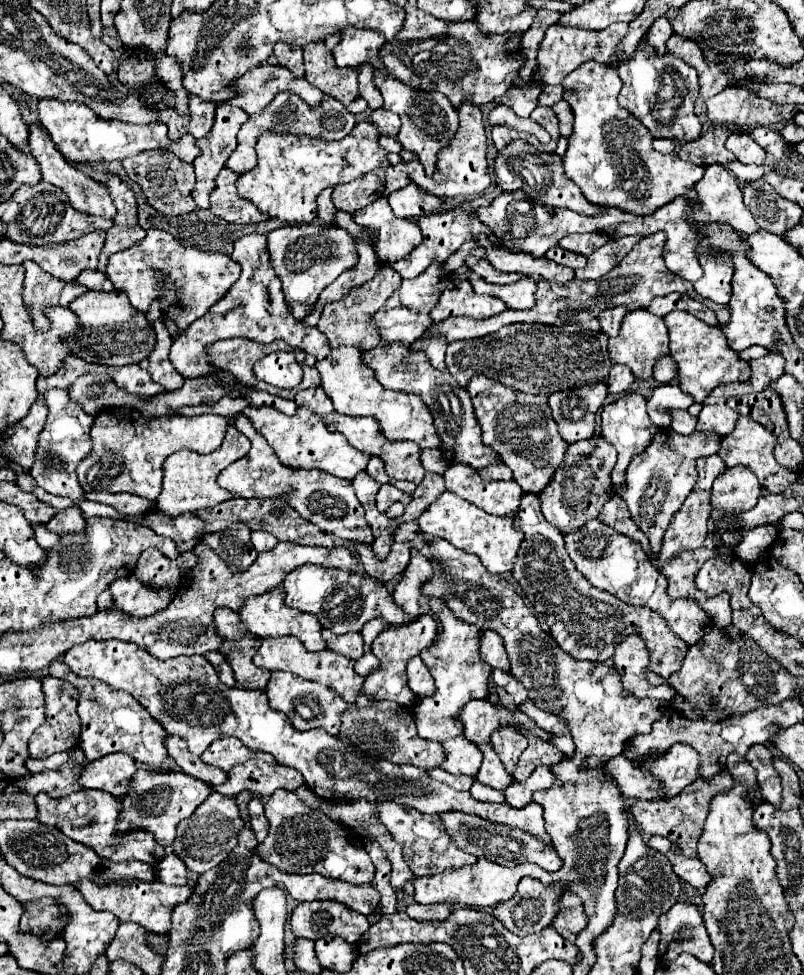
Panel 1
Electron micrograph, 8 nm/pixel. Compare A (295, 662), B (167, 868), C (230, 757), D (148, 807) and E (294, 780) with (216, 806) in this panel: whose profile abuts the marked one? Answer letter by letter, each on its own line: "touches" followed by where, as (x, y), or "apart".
A: apart
B: touches (179, 858)
C: apart
D: touches (186, 818)
E: touches (222, 794)

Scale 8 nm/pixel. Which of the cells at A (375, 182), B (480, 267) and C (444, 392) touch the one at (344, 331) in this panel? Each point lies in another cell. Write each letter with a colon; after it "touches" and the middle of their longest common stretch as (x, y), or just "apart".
A: apart
B: apart
C: touches (372, 348)

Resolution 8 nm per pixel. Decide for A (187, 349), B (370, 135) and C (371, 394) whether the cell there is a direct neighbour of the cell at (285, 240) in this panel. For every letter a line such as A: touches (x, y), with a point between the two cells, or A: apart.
A: touches (280, 281)
B: touches (296, 223)
C: apart

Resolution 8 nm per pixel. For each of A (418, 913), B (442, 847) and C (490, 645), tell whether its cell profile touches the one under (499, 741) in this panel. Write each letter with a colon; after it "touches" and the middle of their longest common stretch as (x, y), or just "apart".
A: apart
B: apart
C: apart

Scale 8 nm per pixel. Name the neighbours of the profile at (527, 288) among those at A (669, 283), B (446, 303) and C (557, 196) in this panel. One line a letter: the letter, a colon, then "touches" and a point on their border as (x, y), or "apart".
A: touches (531, 305)
B: touches (487, 294)
C: apart

